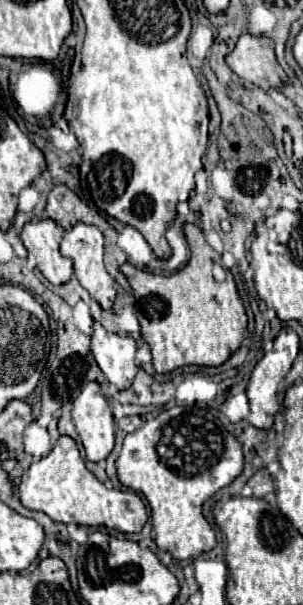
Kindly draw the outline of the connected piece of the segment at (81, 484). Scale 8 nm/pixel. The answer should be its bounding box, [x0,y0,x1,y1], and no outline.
[20,435,148,533]

